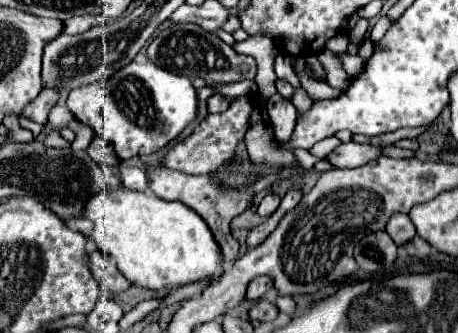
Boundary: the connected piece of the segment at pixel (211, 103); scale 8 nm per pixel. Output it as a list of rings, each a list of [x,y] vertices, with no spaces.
[[[214,94],[208,98],[208,112],[216,114],[216,112],[224,112],[230,106],[232,98],[230,96],[222,96],[222,94]]]

